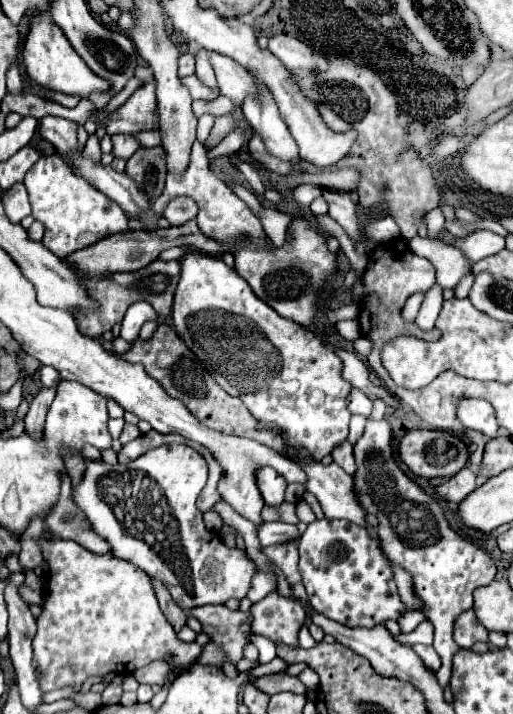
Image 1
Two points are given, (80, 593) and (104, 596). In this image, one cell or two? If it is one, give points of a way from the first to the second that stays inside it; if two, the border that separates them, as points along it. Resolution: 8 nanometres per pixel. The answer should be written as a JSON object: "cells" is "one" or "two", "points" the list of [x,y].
{"cells":"one","points":[[92,590]]}

